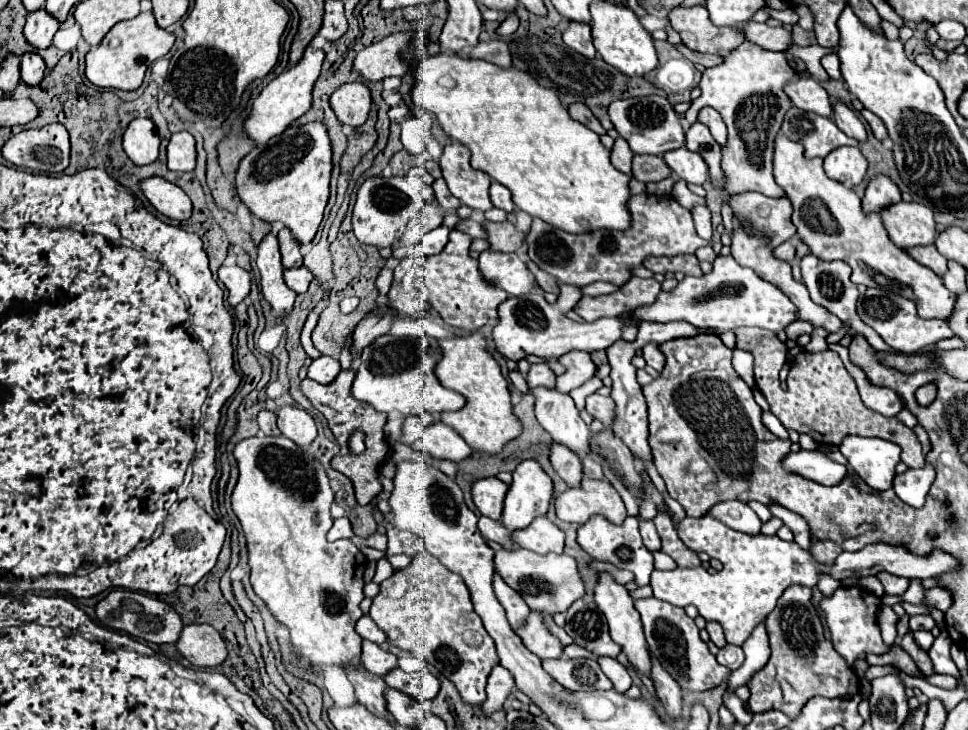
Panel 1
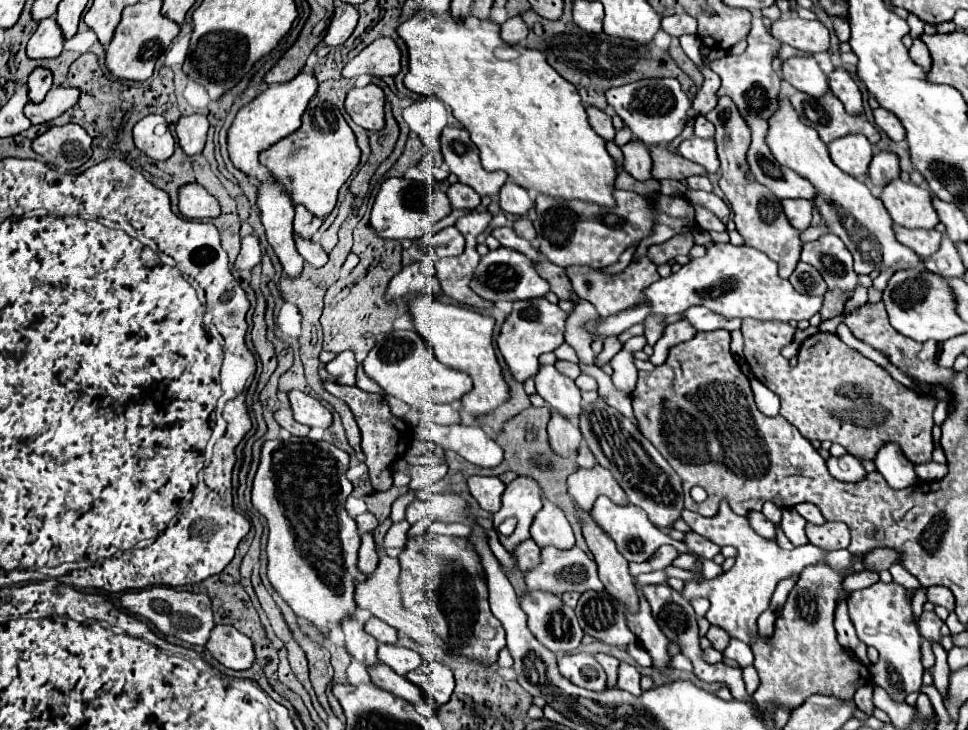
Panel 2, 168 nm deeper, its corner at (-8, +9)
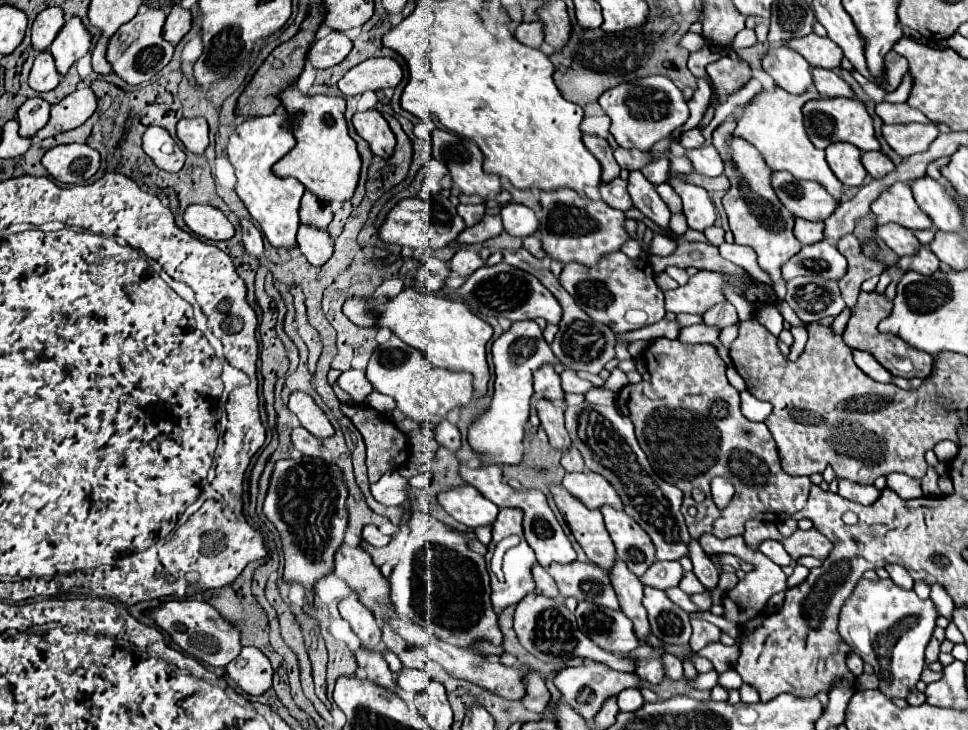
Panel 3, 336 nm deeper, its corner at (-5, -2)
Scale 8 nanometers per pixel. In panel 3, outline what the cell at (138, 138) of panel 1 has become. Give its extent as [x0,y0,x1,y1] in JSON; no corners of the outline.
[144,127,186,173]

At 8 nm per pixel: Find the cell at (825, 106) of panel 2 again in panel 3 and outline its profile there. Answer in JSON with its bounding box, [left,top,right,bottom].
[802,97,880,151]

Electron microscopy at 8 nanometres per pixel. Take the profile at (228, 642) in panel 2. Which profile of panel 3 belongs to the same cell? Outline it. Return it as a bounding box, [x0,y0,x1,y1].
[226,647,274,695]

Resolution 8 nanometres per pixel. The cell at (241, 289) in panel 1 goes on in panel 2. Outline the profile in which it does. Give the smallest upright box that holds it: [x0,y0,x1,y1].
[235,236,261,270]

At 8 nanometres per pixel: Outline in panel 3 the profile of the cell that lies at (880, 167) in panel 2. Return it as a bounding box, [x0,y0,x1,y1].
[862,151,896,179]

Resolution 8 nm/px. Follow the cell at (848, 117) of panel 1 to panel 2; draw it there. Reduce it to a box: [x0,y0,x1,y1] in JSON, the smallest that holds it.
[829,68,863,114]

